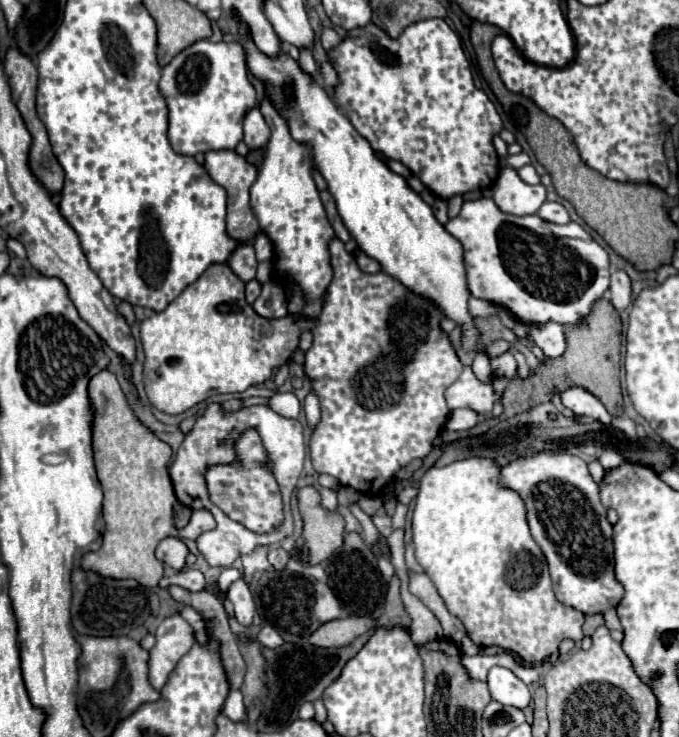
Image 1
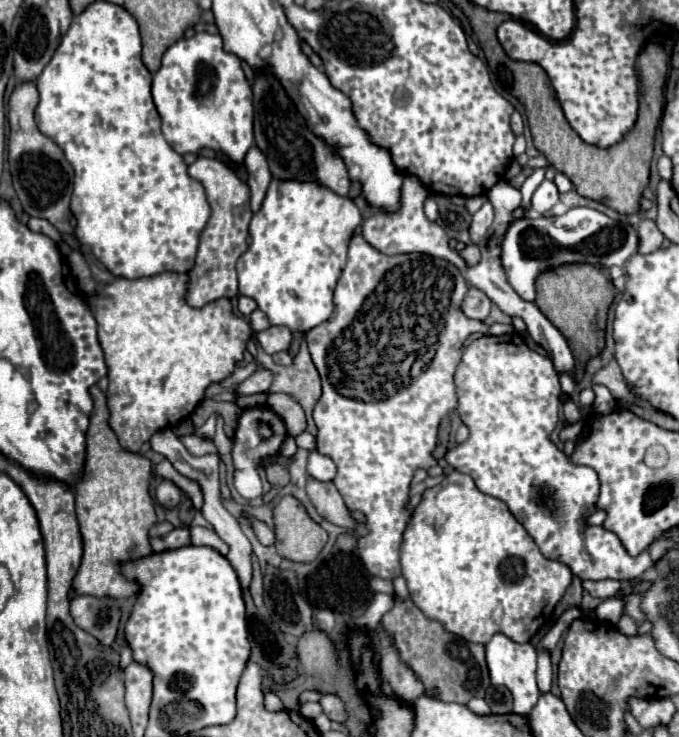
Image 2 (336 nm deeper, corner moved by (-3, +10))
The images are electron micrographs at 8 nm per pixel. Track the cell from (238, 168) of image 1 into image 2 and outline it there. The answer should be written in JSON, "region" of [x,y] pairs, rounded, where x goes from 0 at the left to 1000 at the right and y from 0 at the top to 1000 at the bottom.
{"region":[[[292,214],[283,225],[277,225],[277,236],[297,247],[312,282],[312,293],[295,323],[289,361],[280,366],[277,412],[286,418],[297,418],[312,407],[330,402],[345,404],[351,399],[348,355],[365,339],[365,304],[371,296],[368,255],[348,239],[348,233],[336,223],[315,214]]]}

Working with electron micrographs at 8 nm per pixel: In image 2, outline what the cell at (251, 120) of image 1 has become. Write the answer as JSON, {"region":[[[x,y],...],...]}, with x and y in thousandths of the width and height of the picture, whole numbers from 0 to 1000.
{"region":[[[371,198],[359,214],[359,223],[365,228],[365,252],[368,252],[368,280],[371,288],[377,288],[389,271],[389,263],[395,258],[395,250],[401,244],[401,236],[395,231],[395,220],[389,214],[389,206],[380,198]]]}

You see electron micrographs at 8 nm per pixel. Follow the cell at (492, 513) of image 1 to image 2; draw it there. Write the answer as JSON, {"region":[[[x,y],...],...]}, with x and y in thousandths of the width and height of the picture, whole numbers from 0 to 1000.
{"region":[[[666,638],[645,659],[624,665],[595,719],[589,765],[610,820],[630,839],[648,841],[660,858],[704,874],[719,874],[728,860],[742,860],[757,871],[778,871],[813,841],[819,820],[842,792],[842,776],[795,752],[772,714],[754,703],[748,687],[733,676],[710,670],[698,651],[675,638]]]}

